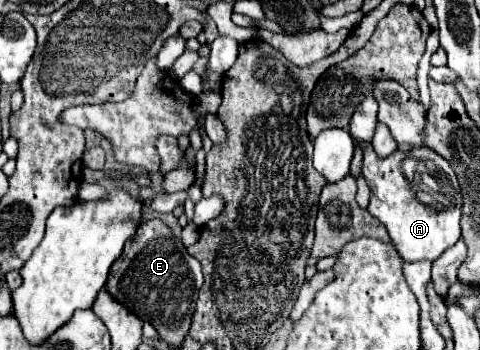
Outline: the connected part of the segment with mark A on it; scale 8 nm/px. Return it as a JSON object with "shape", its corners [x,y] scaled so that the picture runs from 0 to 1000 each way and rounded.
{"shape":[[[748,403],[748,414],[760,426],[756,500],[773,534],[773,574],[769,574],[765,603],[802,643],[815,689],[823,694],[827,717],[835,723],[835,734],[848,751],[865,751],[865,746],[881,746],[881,740],[906,746],[910,734],[919,734],[960,677],[960,649],[956,649],[956,620],[960,620],[960,591],[965,591],[960,551],[952,546],[952,534],[944,523],[940,529],[931,523],[927,551],[906,551],[906,563],[898,563],[902,580],[885,586],[865,563],[852,517],[844,511],[844,500],[835,489],[835,471],[848,449],[865,449],[873,460],[898,460],[910,477],[923,477],[923,471],[931,477],[931,460],[890,420],[885,426],[856,426],[852,437],[823,431],[819,443],[794,454],[777,431],[773,409]]]}

